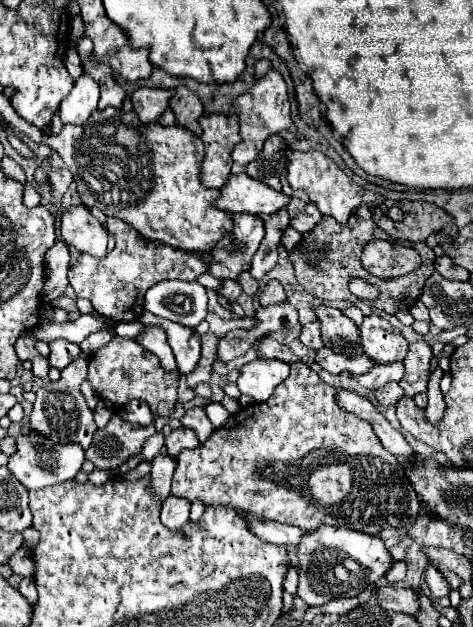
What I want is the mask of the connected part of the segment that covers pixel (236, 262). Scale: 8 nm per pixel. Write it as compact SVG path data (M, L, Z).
M249 213L233 215L233 231L231 233L233 233L233 237L225 237L215 245L211 263L209 263L209 273L219 279L237 281L243 271L249 271L249 261L263 241L263 221L257 215L249 215Z

